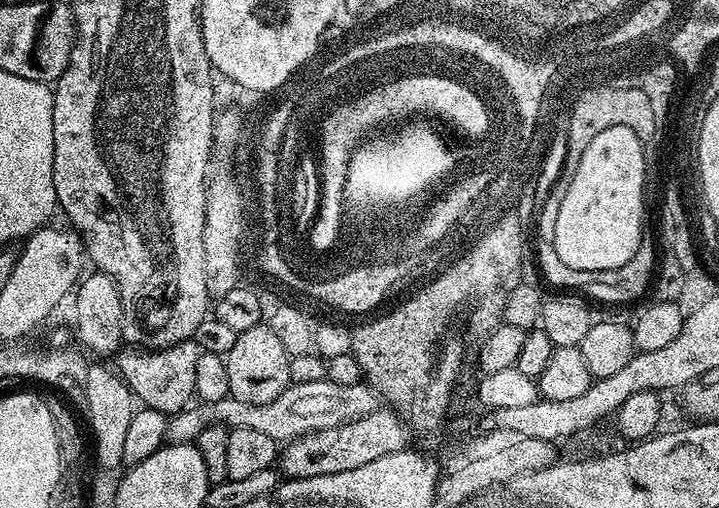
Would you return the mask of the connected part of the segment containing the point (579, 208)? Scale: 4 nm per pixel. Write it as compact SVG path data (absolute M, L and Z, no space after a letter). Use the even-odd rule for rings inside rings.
M614 125L602 130L586 146L573 177L566 181L566 185L566 194L559 197L561 205L555 210L557 220L554 222L551 237L558 256L574 270L614 270L625 262L630 262L634 250L638 250L640 236L646 223L644 154L638 136L624 125Z

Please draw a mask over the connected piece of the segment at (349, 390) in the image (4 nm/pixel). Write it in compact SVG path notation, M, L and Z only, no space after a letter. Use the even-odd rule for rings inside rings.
M325 378L318 382L302 382L289 384L274 402L238 402L238 398L227 396L222 402L213 404L197 403L189 406L182 412L177 412L169 419L168 434L169 444L190 444L196 441L200 434L212 424L225 425L229 429L255 430L274 438L277 442L297 440L318 430L326 430L334 426L342 426L351 420L362 418L366 414L377 411L378 396L375 391L364 382L337 382L335 379ZM340 383L340 384L335 384Z

